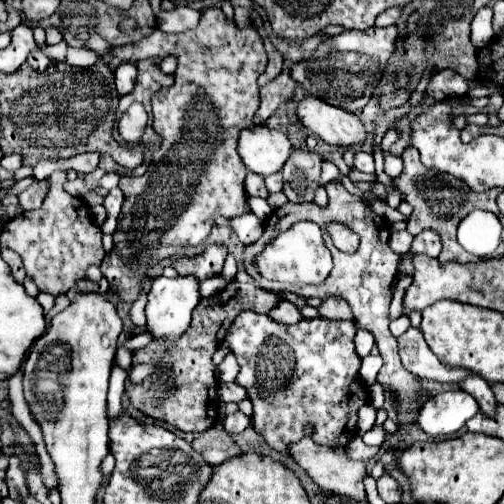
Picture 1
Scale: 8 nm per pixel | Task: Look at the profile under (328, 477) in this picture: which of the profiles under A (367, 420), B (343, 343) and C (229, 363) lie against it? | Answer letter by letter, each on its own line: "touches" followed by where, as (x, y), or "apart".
A: apart
B: touches (327, 446)
C: apart

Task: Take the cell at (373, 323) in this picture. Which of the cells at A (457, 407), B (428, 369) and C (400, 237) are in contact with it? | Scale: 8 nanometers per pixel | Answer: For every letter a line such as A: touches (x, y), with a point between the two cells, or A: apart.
A: touches (420, 408)
B: touches (400, 360)
C: touches (390, 247)

